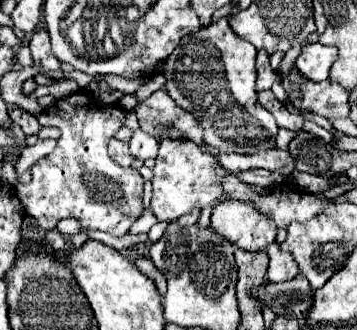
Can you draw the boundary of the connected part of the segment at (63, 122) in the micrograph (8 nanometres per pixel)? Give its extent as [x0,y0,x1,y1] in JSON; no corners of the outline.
[16,93,144,235]

